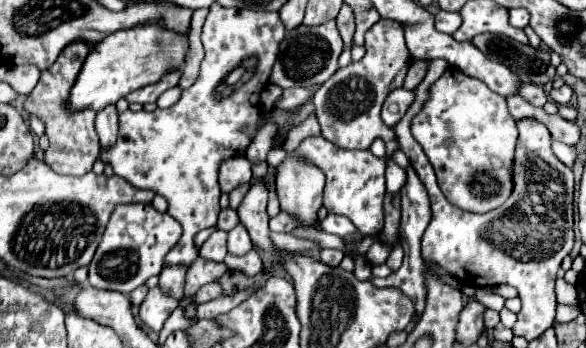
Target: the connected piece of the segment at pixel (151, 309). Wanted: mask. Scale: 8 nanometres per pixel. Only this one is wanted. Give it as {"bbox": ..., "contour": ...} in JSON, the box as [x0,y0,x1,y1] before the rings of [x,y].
{"bbox":[140,286,180,332],"contour":[[[154,286],[148,290],[148,296],[140,306],[140,318],[148,328],[152,328],[154,332],[160,332],[166,318],[178,304],[180,304],[178,298],[166,294],[160,286]]]}

